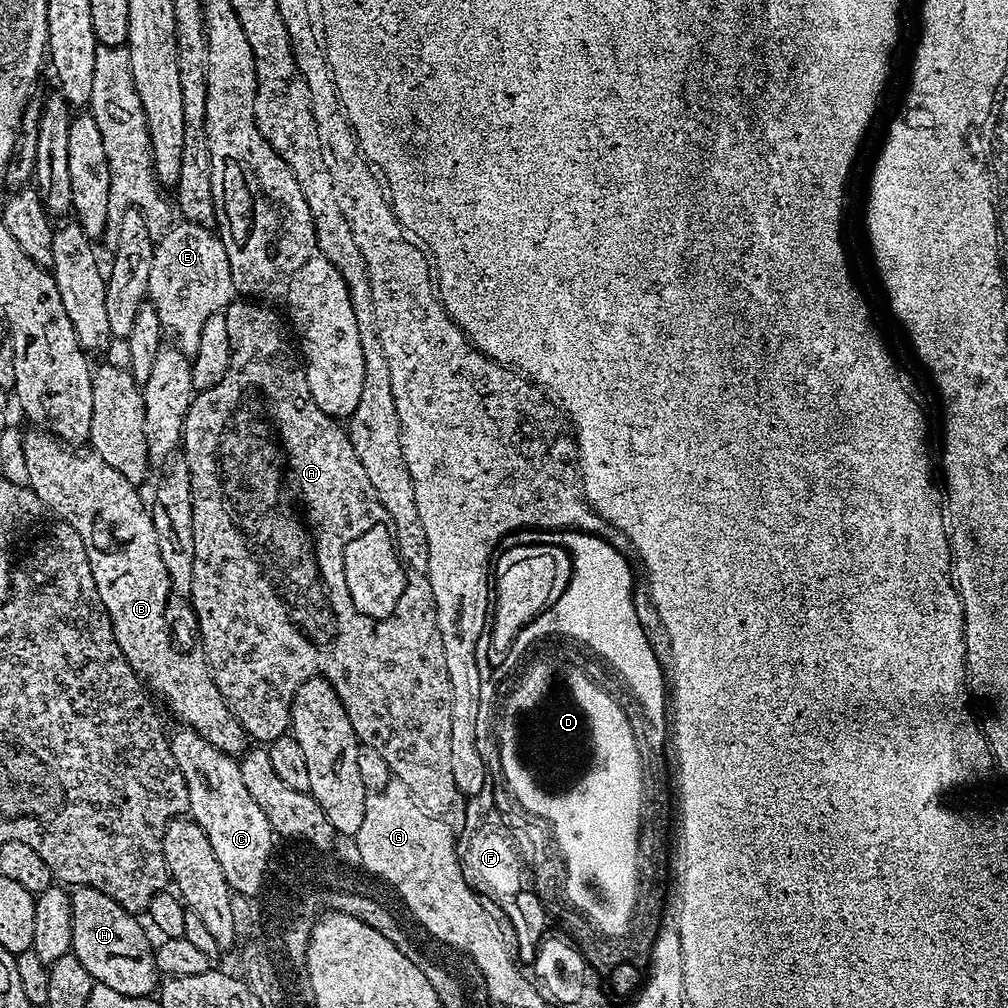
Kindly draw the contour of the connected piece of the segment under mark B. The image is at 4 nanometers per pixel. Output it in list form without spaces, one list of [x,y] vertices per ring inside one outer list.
[[[28,430],[23,433],[24,441],[22,442],[22,455],[26,460],[26,478],[28,479],[27,487],[39,498],[41,505],[45,509],[49,508],[53,512],[57,521],[74,526],[74,530],[78,530],[78,534],[82,538],[82,546],[86,546],[86,558],[90,558],[90,570],[94,574],[94,586],[98,590],[98,598],[102,602],[102,606],[106,610],[106,614],[112,623],[114,630],[114,638],[118,642],[118,646],[122,650],[122,654],[126,658],[128,665],[136,672],[141,681],[146,685],[147,691],[153,697],[160,696],[160,700],[180,719],[179,723],[186,728],[192,728],[206,742],[210,742],[218,750],[222,750],[227,756],[239,757],[241,753],[249,747],[250,737],[244,731],[243,726],[238,722],[238,718],[234,718],[234,714],[230,710],[230,706],[226,706],[226,702],[222,698],[222,694],[218,694],[218,686],[214,686],[212,675],[208,669],[208,661],[204,659],[203,651],[196,652],[179,652],[176,644],[172,641],[172,632],[168,629],[168,616],[170,617],[170,597],[173,595],[172,583],[166,574],[166,566],[162,563],[162,554],[158,554],[158,534],[154,534],[154,522],[152,521],[152,513],[149,505],[144,504],[144,500],[139,496],[137,485],[131,484],[126,478],[122,478],[122,474],[118,474],[118,470],[114,470],[114,466],[110,466],[103,460],[97,452],[91,450],[77,450],[75,447],[69,446],[56,439],[51,432],[43,430]]]

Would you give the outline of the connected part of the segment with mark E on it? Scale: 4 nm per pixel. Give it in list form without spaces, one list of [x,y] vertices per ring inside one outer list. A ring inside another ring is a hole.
[[[189,222],[179,223],[173,223],[168,231],[155,241],[147,299],[157,311],[163,331],[168,336],[172,335],[171,343],[185,356],[192,358],[199,348],[202,326],[206,320],[216,312],[223,313],[224,309],[233,303],[234,266],[226,258],[226,246],[222,246],[219,235],[211,227]]]

